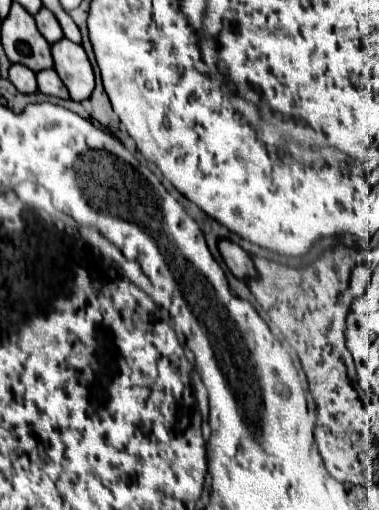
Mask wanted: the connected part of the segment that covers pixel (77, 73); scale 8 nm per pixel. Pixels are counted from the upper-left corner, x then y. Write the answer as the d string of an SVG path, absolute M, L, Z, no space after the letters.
M62 38L52 46L52 58L54 70L66 84L70 98L76 102L88 100L94 90L94 72L84 48Z

